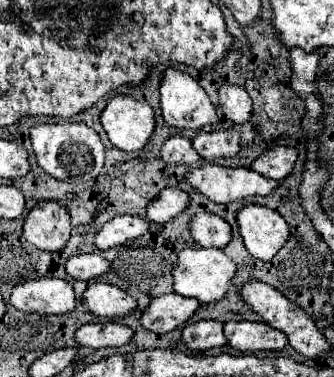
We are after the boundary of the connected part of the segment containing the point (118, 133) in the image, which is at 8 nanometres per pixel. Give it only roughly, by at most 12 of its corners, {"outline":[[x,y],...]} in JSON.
{"outline":[[118,94],[100,122],[118,150],[140,150],[154,130],[144,98]]}

